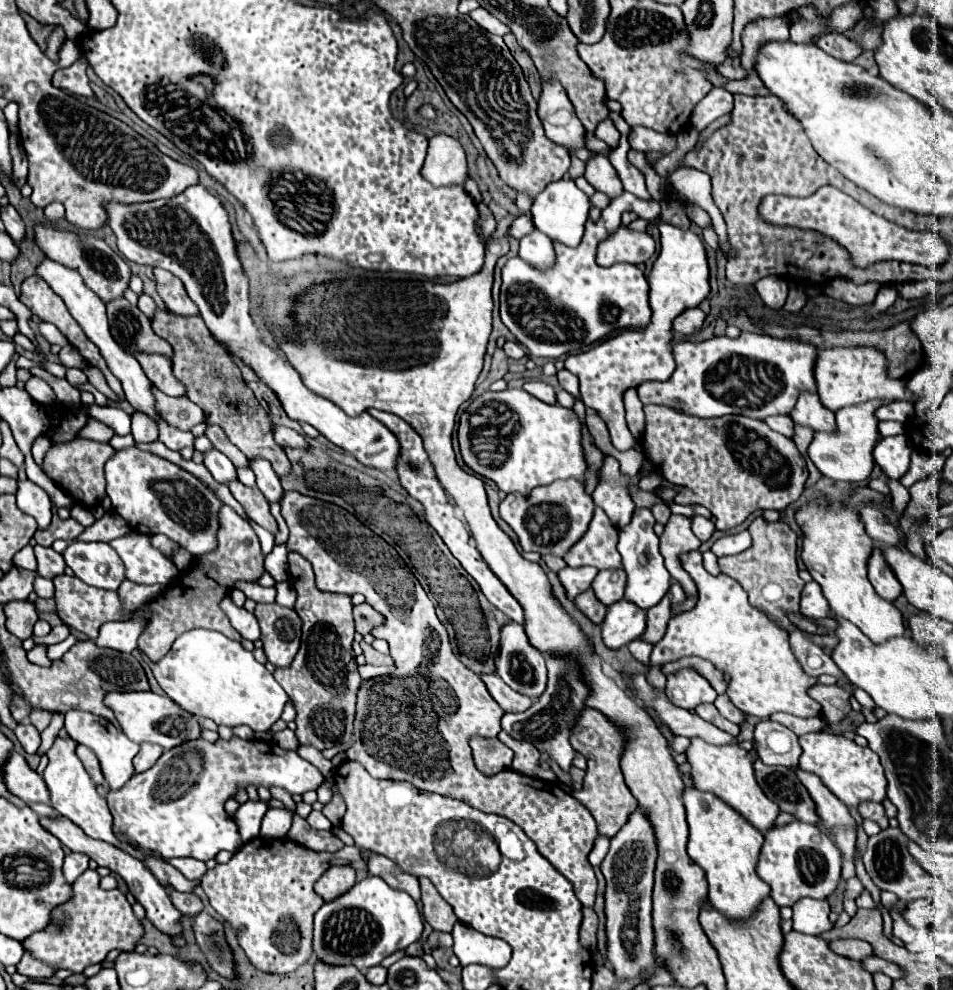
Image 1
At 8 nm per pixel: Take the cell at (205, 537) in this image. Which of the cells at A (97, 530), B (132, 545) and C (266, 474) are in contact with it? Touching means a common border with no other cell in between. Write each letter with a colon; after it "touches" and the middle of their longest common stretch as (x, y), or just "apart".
A: touches (122, 518)
B: touches (140, 532)
C: apart

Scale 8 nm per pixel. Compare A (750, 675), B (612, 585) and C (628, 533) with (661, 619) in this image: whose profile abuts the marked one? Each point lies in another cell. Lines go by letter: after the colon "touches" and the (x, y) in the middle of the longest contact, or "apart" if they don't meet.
A: touches (665, 630)
B: apart
C: touches (657, 602)

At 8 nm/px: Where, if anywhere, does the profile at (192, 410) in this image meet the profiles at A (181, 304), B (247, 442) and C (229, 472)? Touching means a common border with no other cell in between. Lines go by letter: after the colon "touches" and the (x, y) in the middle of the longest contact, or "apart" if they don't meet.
A: apart
B: touches (198, 406)
C: apart

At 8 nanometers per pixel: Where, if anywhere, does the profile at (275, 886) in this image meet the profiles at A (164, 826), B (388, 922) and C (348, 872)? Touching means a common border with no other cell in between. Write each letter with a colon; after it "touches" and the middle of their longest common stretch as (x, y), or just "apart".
A: touches (238, 848)
B: touches (313, 928)
C: touches (315, 884)

